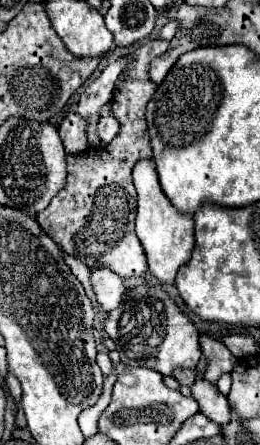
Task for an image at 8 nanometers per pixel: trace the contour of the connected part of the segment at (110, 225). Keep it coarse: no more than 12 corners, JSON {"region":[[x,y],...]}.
{"region":[[131,53],[111,101],[121,133],[67,155],[37,221],[65,253],[123,279],[147,271],[131,171],[153,157],[151,59]]}

